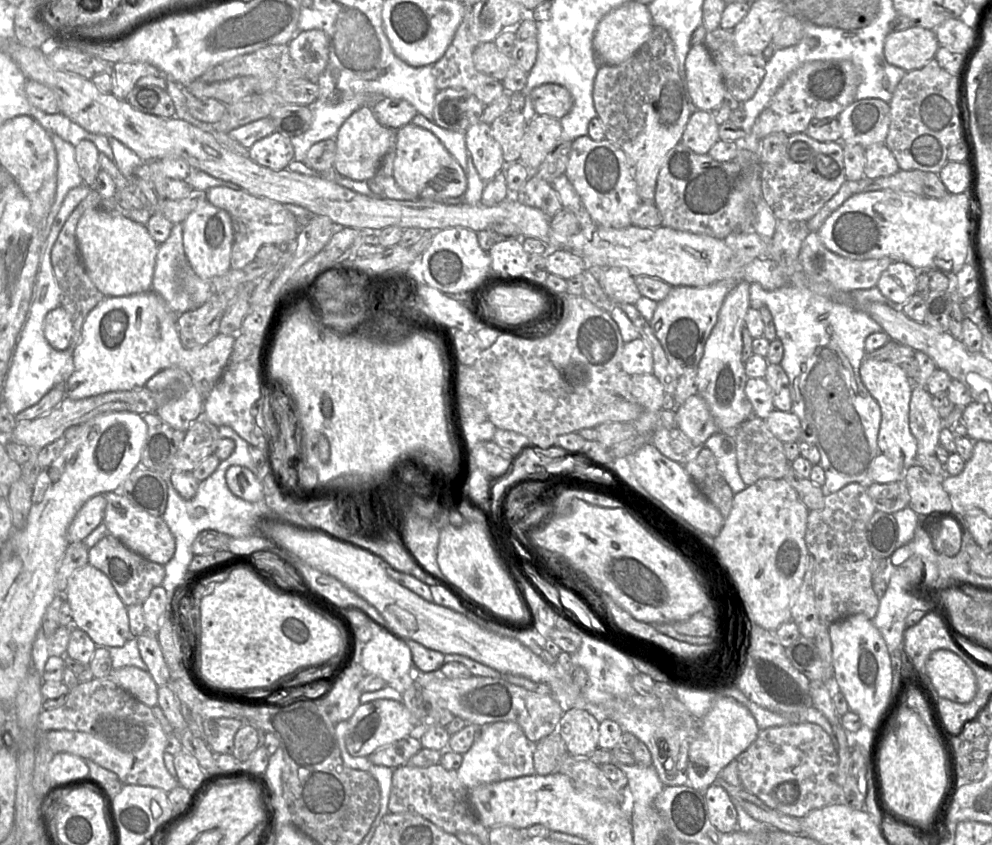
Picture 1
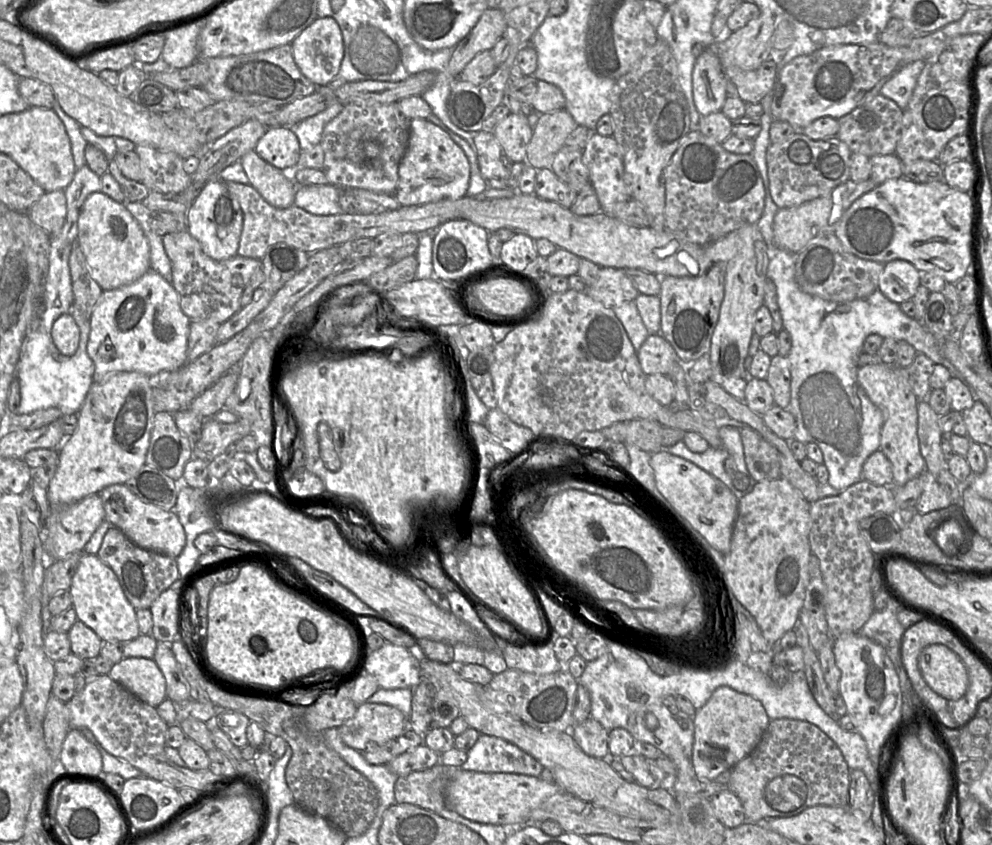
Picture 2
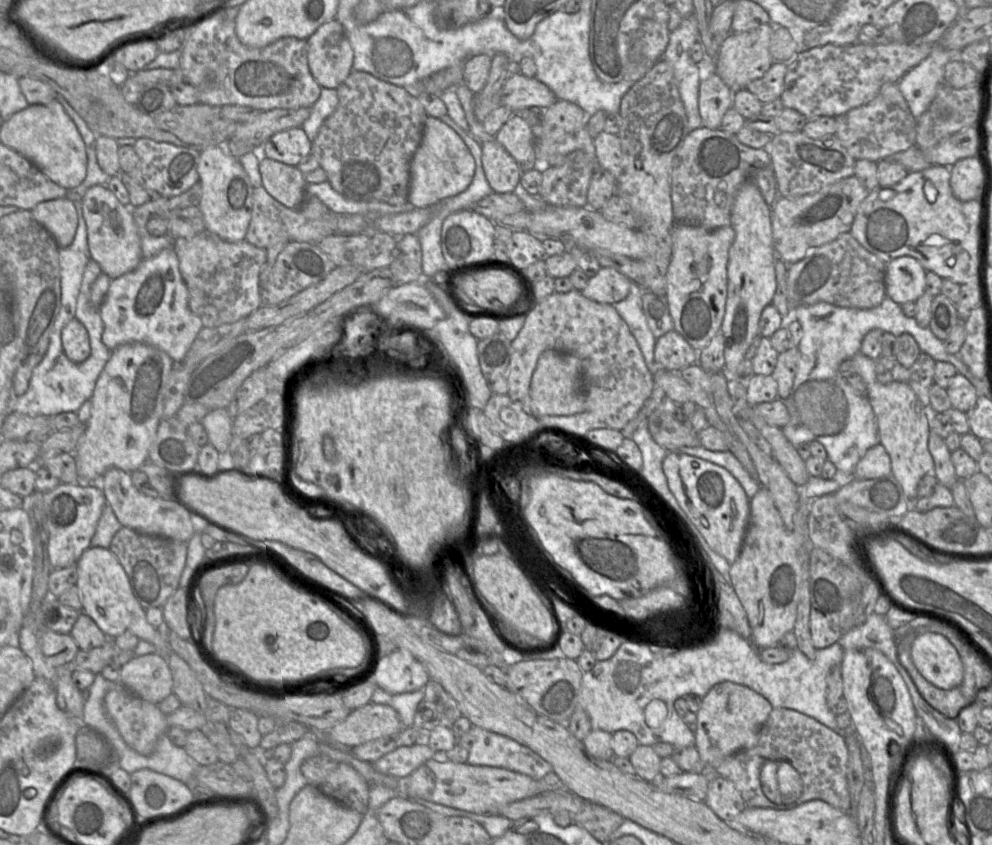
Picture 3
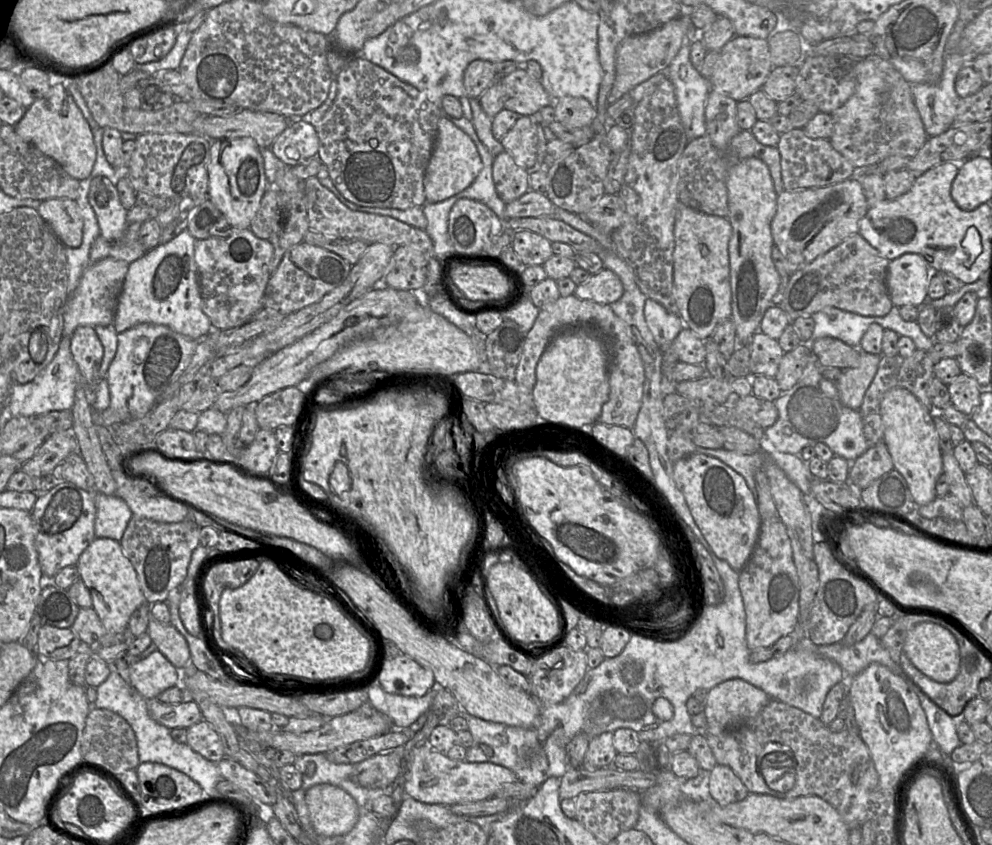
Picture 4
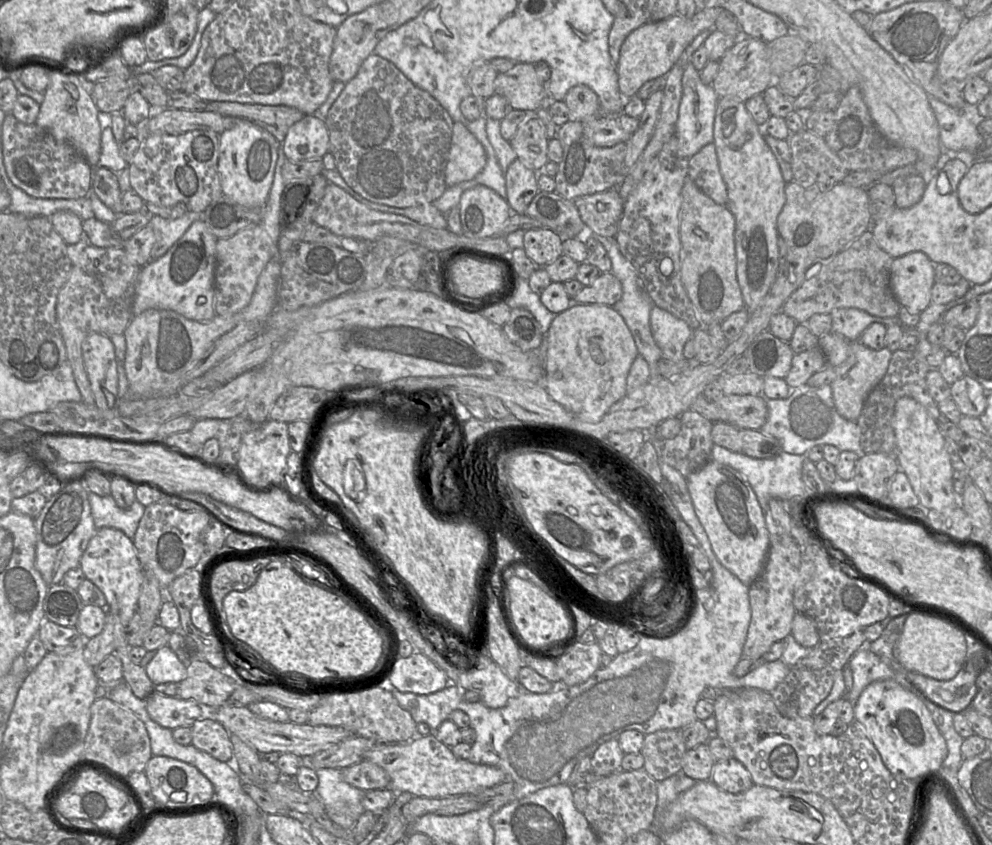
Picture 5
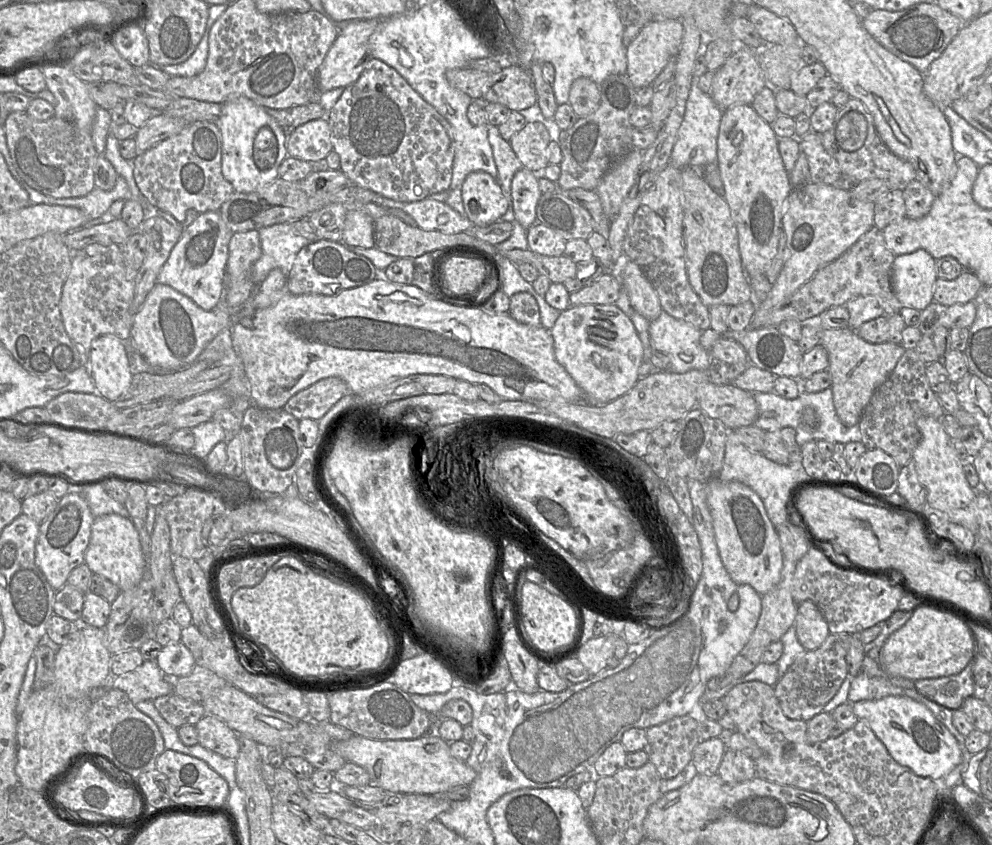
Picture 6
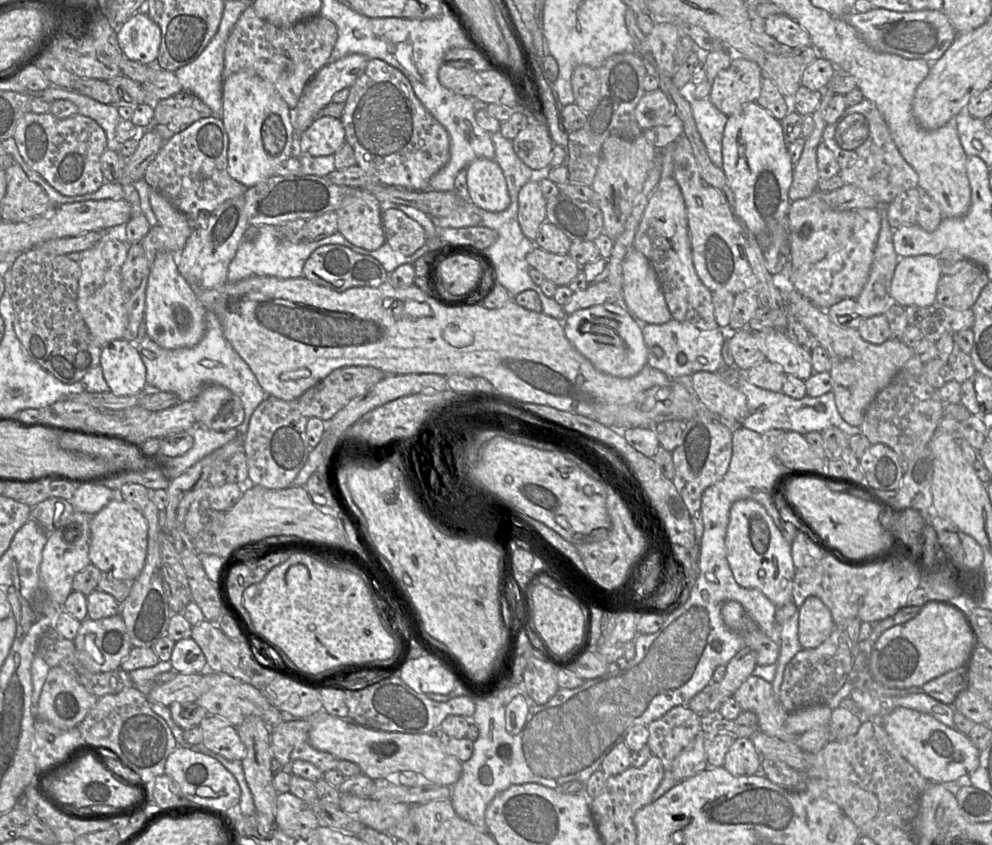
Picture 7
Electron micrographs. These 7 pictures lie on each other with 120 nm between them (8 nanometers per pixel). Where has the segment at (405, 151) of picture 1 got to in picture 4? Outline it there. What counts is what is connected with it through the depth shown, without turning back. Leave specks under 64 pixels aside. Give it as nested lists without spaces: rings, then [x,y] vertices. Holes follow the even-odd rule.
[[[441,117],[435,147],[424,176],[426,203],[442,202],[465,190],[477,178],[482,167],[480,154],[471,137],[447,117]]]

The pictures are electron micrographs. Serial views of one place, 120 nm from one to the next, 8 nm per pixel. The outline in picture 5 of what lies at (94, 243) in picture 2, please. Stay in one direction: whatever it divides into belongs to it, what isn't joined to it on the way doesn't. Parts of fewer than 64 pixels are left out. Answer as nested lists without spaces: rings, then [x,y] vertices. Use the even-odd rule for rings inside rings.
[[[93,167],[91,187],[93,193],[116,215],[123,213],[122,192],[115,173],[105,167]]]

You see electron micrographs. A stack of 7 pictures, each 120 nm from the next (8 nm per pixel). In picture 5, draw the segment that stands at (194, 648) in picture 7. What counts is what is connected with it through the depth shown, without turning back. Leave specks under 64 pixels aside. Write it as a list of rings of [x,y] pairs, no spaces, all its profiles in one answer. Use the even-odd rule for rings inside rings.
[[[166,645],[156,651],[146,666],[146,673],[155,685],[167,682],[180,683],[187,677],[187,666]]]

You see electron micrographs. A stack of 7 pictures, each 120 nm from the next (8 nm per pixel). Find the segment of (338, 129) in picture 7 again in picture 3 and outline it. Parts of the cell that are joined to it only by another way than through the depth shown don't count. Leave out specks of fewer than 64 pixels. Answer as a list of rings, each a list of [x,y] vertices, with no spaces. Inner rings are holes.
[[[302,127],[290,128],[271,136],[263,144],[265,158],[297,167],[311,154],[312,142]]]

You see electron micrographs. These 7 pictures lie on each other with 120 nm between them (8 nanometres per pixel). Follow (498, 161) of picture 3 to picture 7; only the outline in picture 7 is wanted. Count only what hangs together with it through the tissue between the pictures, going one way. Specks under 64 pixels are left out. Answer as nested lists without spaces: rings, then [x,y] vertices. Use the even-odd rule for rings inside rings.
[[[537,180],[527,182],[518,196],[518,221],[522,232],[533,242],[541,225],[546,221],[547,200]]]

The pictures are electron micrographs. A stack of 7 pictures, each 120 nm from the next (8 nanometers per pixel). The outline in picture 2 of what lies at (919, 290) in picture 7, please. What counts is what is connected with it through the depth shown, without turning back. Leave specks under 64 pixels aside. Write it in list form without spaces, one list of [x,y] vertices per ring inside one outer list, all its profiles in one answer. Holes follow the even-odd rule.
[[[896,259],[884,264],[878,290],[892,302],[901,304],[913,298],[920,285],[921,273],[906,260]]]

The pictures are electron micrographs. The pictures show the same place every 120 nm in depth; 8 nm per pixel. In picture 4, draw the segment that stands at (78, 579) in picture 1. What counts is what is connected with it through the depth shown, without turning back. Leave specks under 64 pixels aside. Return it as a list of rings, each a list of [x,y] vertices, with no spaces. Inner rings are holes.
[[[95,537],[81,553],[76,566],[80,579],[90,591],[92,608],[98,614],[106,634],[124,631],[133,612],[146,600],[140,589],[137,573],[124,555],[120,542]],[[150,615],[146,632],[152,643],[176,668],[184,669],[190,663],[186,639],[170,623],[161,623]]]

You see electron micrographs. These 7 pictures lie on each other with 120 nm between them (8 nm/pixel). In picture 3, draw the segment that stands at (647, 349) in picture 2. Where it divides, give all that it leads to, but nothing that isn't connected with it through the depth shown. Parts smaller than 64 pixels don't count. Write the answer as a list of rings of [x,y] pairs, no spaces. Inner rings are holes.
[[[671,330],[656,339],[654,361],[658,368],[679,372],[696,363],[698,353],[679,333]]]

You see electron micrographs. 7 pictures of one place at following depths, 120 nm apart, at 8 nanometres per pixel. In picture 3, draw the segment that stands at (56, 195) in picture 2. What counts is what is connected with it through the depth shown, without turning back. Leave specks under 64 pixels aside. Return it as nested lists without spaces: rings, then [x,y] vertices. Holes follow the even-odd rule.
[[[68,198],[41,202],[34,207],[32,215],[60,248],[72,244],[78,226],[78,216],[74,204]]]

